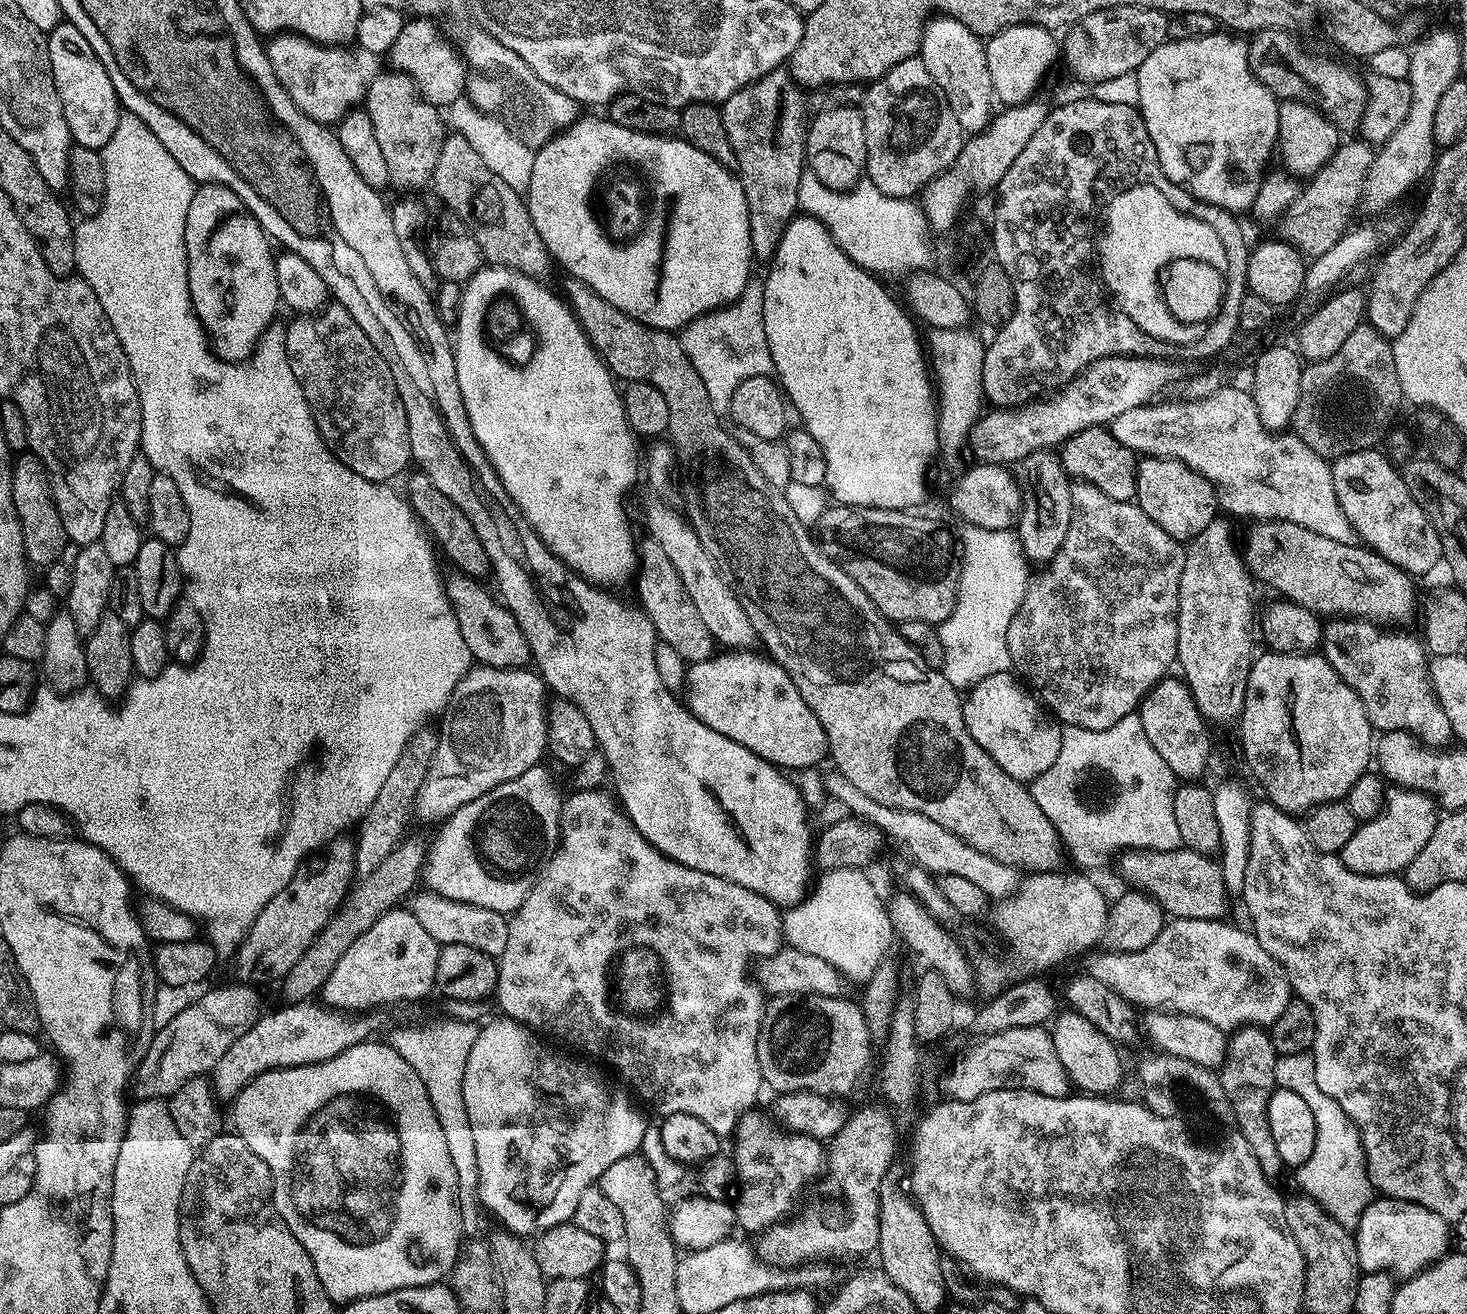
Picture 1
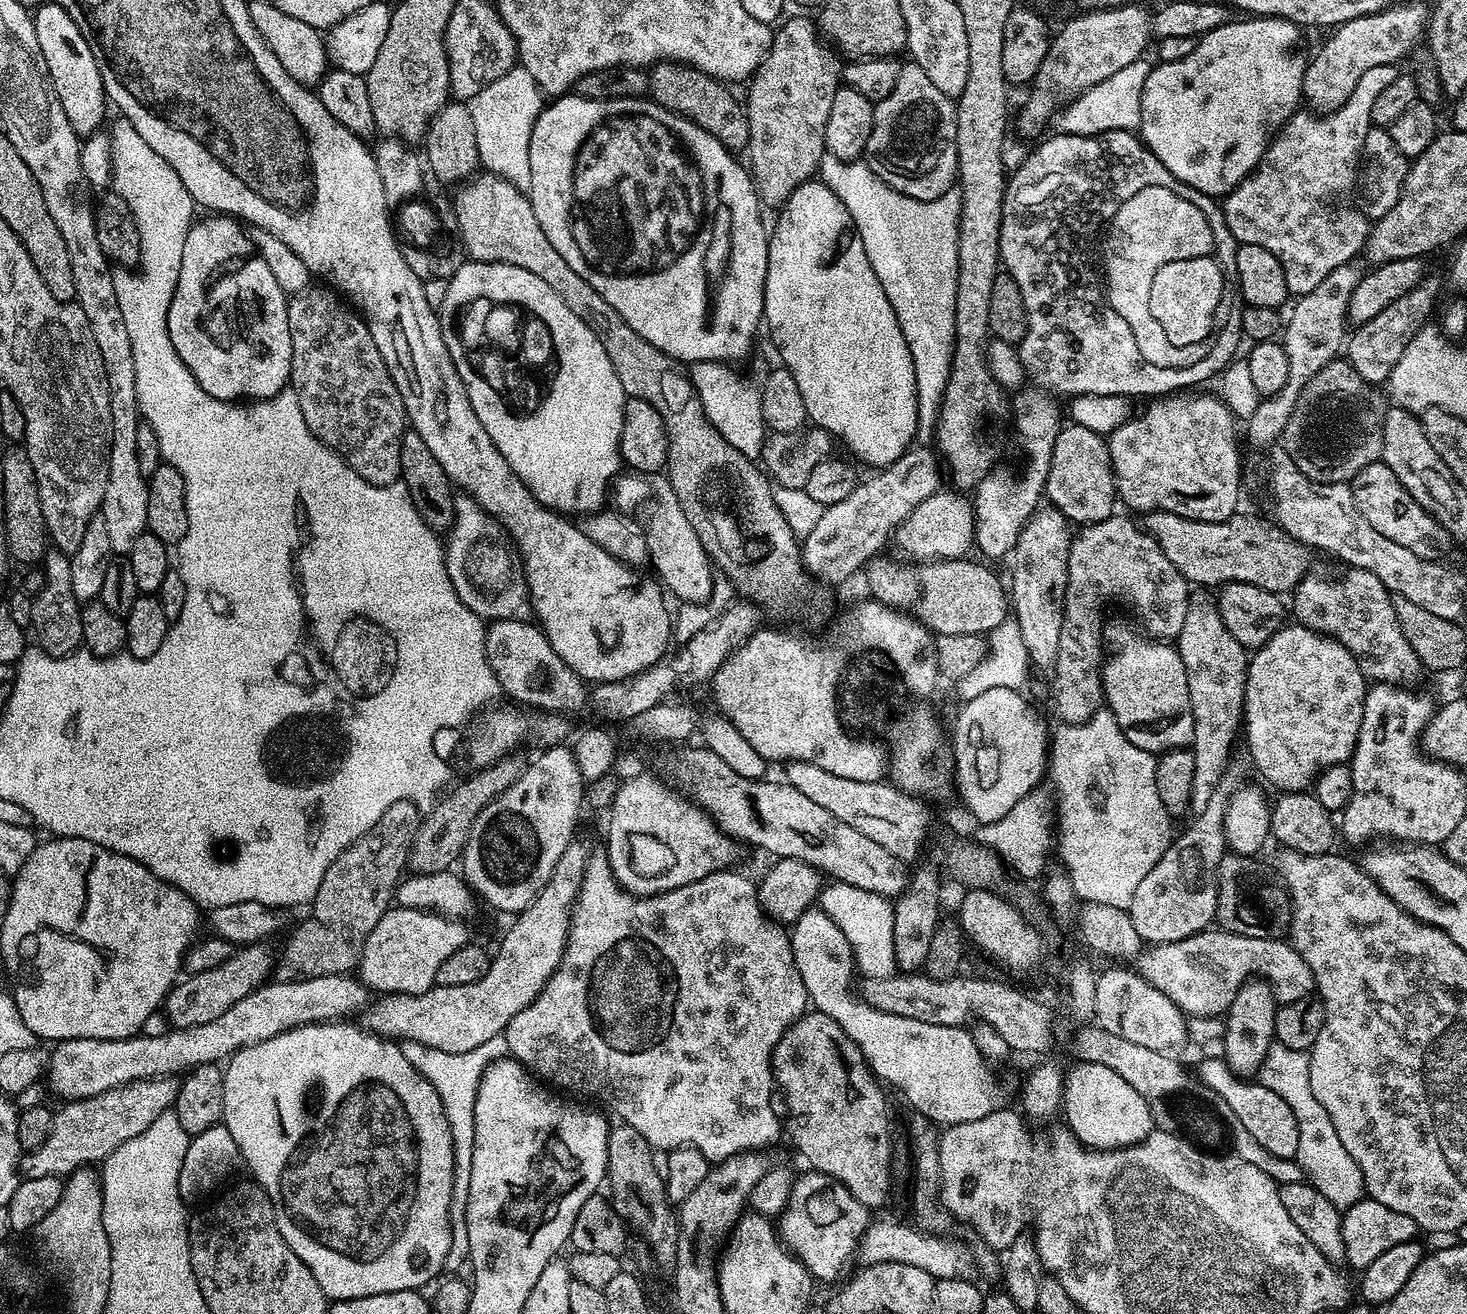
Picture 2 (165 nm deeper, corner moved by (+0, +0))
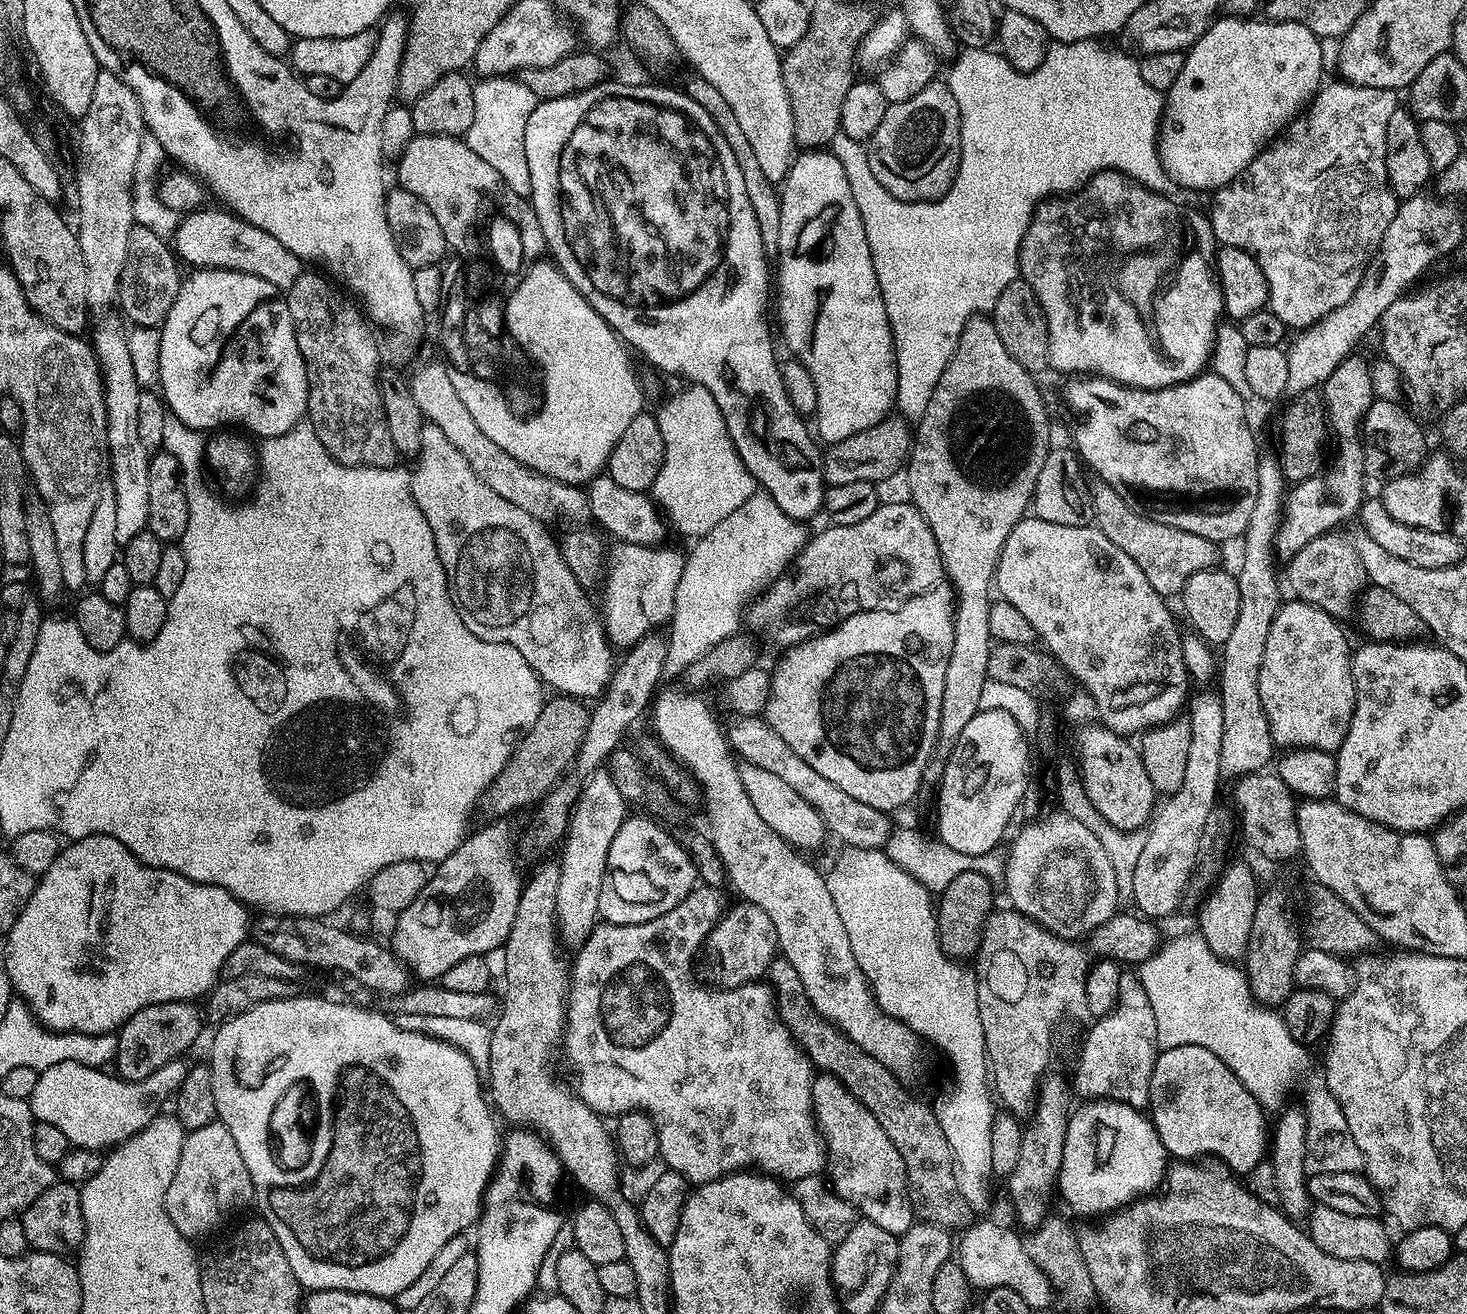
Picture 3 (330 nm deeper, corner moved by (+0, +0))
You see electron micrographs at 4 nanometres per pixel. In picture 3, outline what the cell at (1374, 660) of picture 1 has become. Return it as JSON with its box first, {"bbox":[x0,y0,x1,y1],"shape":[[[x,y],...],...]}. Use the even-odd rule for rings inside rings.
{"bbox":[1286,534,1369,622],"shape":[[[1325,534],[1314,538],[1290,557],[1287,561],[1286,588],[1292,591],[1291,595],[1295,599],[1318,606],[1326,610],[1326,614],[1344,622],[1351,612],[1353,615],[1357,611],[1357,597],[1365,591],[1369,578],[1357,545],[1347,544],[1342,537],[1336,535]]]}

